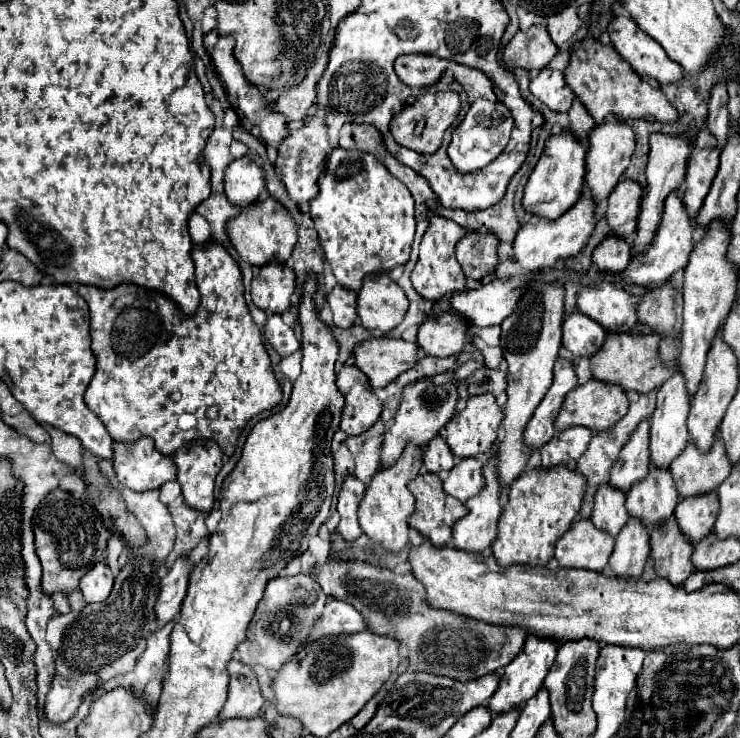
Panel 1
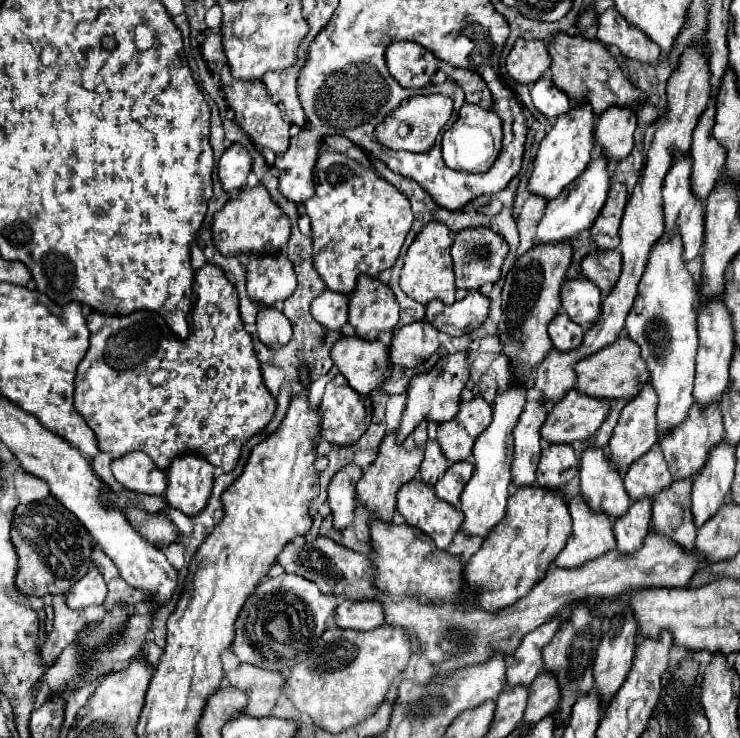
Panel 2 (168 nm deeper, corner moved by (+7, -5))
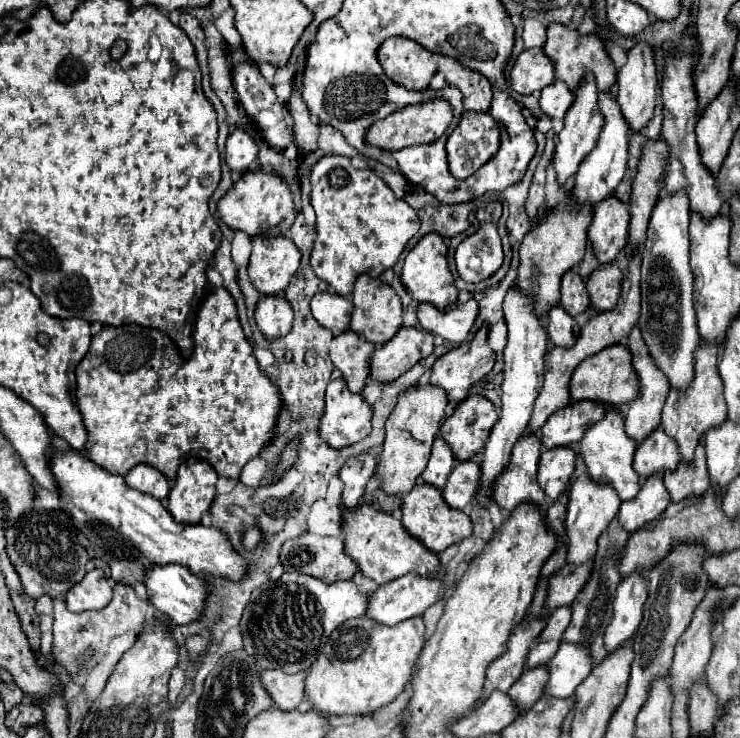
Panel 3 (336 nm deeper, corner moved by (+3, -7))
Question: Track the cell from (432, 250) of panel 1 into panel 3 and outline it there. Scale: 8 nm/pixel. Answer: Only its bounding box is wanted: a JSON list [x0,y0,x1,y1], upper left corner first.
[402,234,458,310]

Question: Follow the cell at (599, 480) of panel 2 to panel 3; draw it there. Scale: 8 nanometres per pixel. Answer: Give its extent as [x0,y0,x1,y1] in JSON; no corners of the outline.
[580,410,640,500]

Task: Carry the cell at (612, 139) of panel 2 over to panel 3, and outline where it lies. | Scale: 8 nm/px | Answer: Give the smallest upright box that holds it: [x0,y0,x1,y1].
[618,42,658,132]

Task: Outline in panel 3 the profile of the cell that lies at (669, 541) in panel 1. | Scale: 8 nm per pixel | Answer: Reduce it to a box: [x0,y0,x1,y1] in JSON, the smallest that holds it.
[664,442,710,502]

